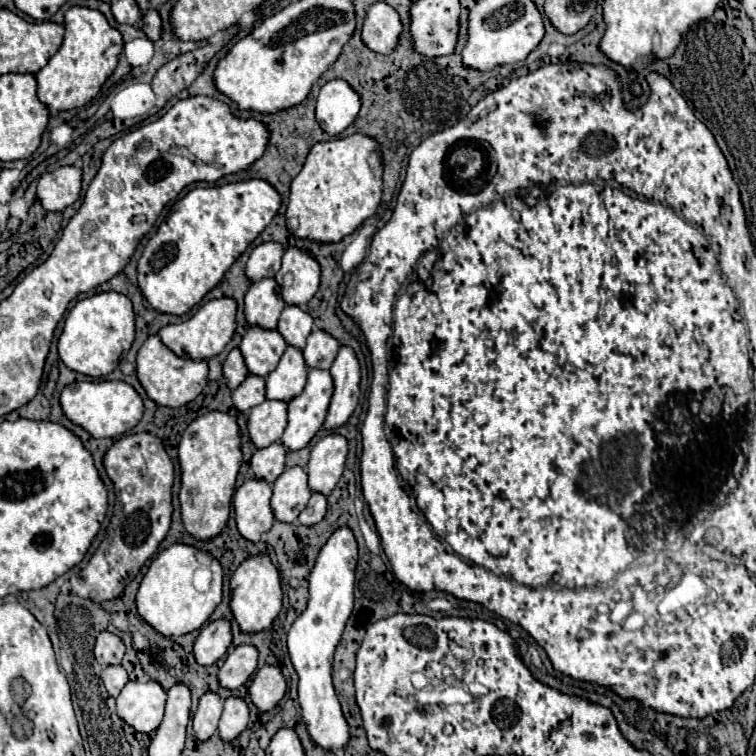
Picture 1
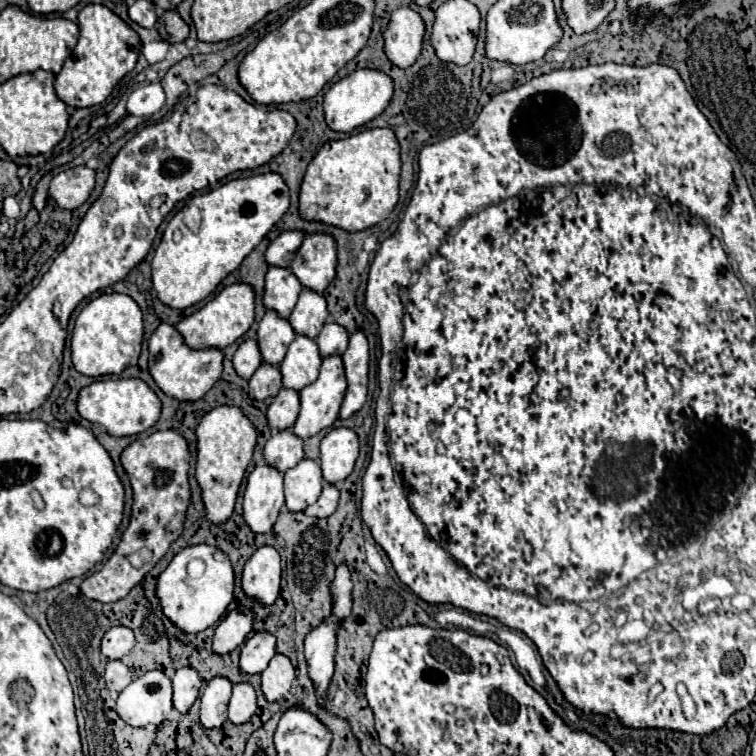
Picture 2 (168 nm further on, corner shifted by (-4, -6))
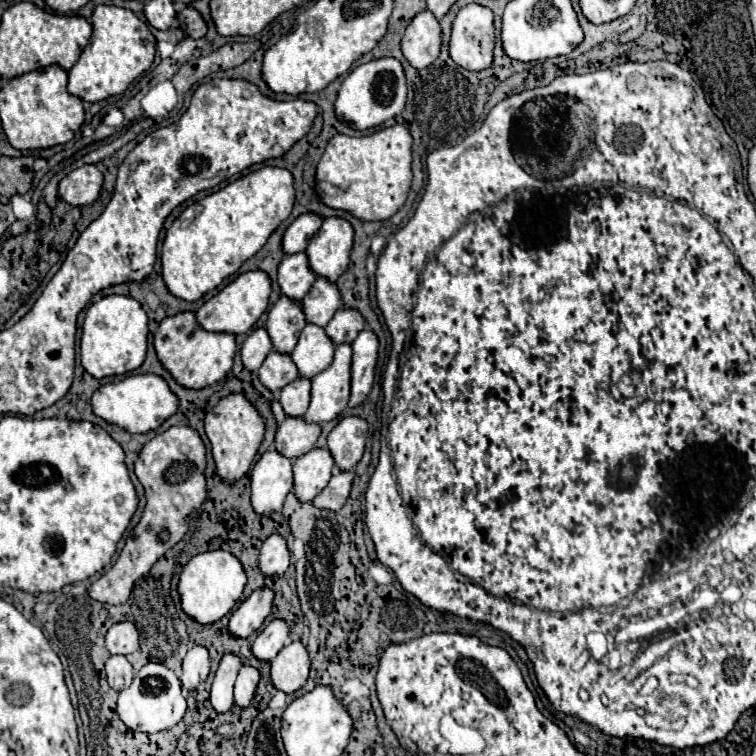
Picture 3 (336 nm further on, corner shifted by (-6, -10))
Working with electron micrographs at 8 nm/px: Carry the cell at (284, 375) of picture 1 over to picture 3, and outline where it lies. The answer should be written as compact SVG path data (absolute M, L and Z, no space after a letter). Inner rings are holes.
M307 324L299 336L295 350L291 352L293 362L299 368L299 376L313 378L323 372L333 360L335 344L317 324Z

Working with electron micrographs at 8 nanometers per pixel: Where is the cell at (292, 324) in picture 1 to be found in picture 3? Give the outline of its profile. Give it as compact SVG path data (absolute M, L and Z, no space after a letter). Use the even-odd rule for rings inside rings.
M319 276L301 302L307 322L313 322L317 326L327 326L335 310L341 306L341 294L335 282Z

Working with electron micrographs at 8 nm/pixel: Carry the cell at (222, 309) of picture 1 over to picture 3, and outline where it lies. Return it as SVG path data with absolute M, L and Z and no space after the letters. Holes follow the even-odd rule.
M249 270L239 274L233 282L229 282L223 290L219 290L211 300L207 300L197 310L199 324L209 332L229 332L229 334L243 334L247 332L259 316L267 310L271 296L271 280L267 272L261 270Z

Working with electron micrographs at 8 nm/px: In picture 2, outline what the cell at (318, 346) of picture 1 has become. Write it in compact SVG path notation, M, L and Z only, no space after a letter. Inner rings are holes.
M325 324L321 334L317 336L317 346L323 358L327 356L341 356L347 350L347 342L349 342L349 334L343 326L339 324Z

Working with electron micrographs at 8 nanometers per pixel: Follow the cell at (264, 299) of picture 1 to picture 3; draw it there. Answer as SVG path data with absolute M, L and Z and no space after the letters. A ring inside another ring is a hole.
M305 252L289 254L279 264L277 282L281 286L281 292L293 300L301 300L305 292L309 292L309 288L313 286L315 278L317 274L311 270Z

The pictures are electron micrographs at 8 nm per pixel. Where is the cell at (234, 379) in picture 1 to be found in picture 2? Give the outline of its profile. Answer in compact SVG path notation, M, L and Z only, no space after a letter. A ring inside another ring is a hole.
M245 340L237 348L237 352L233 356L233 368L235 368L235 372L243 380L249 380L255 374L255 370L259 368L259 364L261 364L261 356L259 356L257 342L255 340Z

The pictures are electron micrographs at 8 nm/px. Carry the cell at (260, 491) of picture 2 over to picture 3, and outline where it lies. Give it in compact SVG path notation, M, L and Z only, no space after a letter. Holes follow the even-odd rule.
M267 450L251 472L251 504L257 514L269 516L283 508L285 496L293 488L291 460L277 450Z

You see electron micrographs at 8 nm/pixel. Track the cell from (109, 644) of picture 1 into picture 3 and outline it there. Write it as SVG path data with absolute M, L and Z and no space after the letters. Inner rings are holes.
M117 622L109 628L105 642L111 654L127 656L139 648L139 632L133 622Z

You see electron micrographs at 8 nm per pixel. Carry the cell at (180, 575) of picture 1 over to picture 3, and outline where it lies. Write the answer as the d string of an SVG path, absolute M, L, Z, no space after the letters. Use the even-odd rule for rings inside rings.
M213 550L213 552L197 554L181 572L181 580L179 580L181 606L193 620L201 624L213 624L221 620L239 602L245 584L247 584L247 576L243 564L231 552Z

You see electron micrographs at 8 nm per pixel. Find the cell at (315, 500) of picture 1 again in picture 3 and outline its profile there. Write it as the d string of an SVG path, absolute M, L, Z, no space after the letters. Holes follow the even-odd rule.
M335 468L329 484L321 490L321 494L315 496L313 504L317 504L317 508L325 508L325 510L339 510L345 504L345 500L349 498L351 484L353 484L353 472Z

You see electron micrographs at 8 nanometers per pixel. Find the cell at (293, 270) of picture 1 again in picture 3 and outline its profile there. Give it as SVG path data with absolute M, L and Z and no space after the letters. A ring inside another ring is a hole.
M339 216L325 218L305 250L313 272L335 282L349 266L353 236L355 230L349 220Z

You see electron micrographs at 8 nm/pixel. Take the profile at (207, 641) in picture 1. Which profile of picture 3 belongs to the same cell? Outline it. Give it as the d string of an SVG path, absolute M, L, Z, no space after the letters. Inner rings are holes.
M267 586L257 588L247 600L239 604L229 620L229 632L239 638L247 638L249 634L257 632L263 620L271 614L275 592Z

